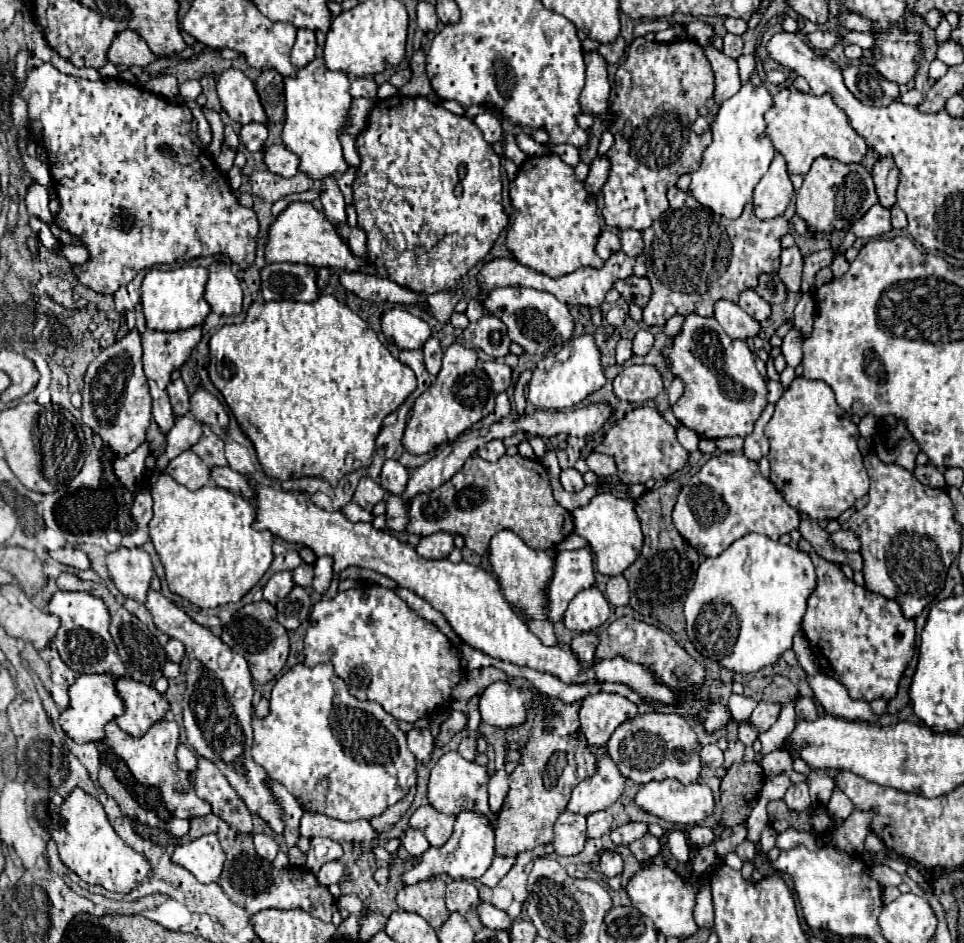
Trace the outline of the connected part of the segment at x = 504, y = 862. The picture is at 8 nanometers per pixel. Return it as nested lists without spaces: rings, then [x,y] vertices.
[[[496,856],[494,858],[494,862],[490,864],[490,868],[484,872],[484,876],[480,878],[480,882],[484,884],[484,886],[490,886],[490,888],[494,888],[506,874],[508,874],[508,870],[512,868],[512,864],[516,862],[516,858],[506,858],[506,856]]]

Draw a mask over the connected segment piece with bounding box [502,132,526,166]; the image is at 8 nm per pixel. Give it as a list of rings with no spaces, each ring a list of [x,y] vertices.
[[[503,132],[502,138],[504,135],[504,154],[508,156],[508,158],[512,158],[514,160],[514,164],[516,166],[520,166],[524,160],[526,160],[526,154],[516,146],[516,142],[514,142],[514,136],[512,134],[506,134]]]

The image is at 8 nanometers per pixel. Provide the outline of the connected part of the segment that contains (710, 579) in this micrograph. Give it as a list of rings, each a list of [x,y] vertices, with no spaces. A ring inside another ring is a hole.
[[[746,534],[732,542],[720,556],[706,558],[700,564],[696,584],[684,604],[686,632],[696,650],[720,666],[740,674],[758,672],[760,668],[774,664],[788,648],[792,648],[792,638],[800,632],[806,600],[814,588],[816,572],[806,552],[762,534]]]

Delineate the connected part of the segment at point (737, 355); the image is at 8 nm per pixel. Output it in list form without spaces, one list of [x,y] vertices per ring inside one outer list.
[[[688,314],[686,322],[682,326],[682,332],[672,340],[672,346],[666,350],[672,366],[672,374],[676,378],[682,378],[686,384],[684,394],[680,400],[672,406],[674,416],[688,428],[692,428],[702,438],[724,438],[724,436],[742,436],[746,438],[752,434],[754,422],[762,414],[766,402],[766,382],[756,370],[754,356],[744,340],[734,340],[724,334],[722,326],[716,322],[716,318],[702,318],[696,314]]]

